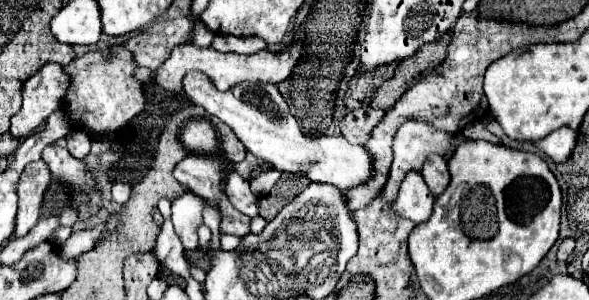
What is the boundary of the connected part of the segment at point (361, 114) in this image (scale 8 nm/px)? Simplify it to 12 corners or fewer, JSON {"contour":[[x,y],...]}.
{"contour":[[372,106],[348,110],[340,134],[364,144],[386,110]]}

